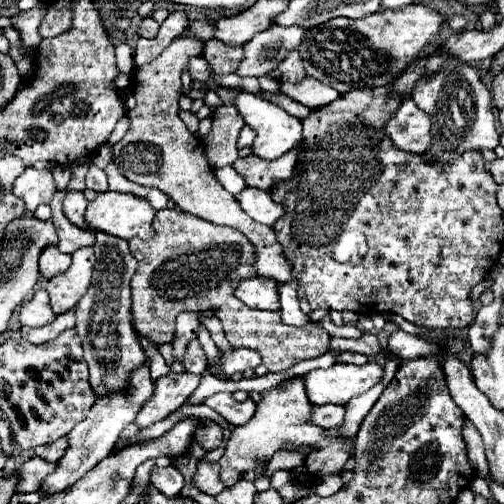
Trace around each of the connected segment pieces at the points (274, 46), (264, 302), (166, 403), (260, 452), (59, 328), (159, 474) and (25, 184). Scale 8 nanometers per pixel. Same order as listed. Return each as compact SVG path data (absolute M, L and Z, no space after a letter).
M271 26L265 32L255 34L247 44L243 44L243 60L239 62L237 76L265 76L277 70L279 62L285 60L287 52L295 50L301 44L303 28L299 26Z
M255 276L255 278L247 278L241 280L239 286L233 292L241 302L249 304L251 308L257 310L279 310L279 292L277 292L277 282L273 278L263 278L263 276Z
M171 372L169 376L159 378L155 382L151 398L139 410L139 416L135 420L137 426L147 428L147 426L155 424L157 420L167 418L171 412L175 412L179 406L183 406L187 402L187 398L199 386L199 380L201 380L201 376L191 376L187 372L181 372L181 374Z
M301 376L293 378L287 382L283 388L271 388L261 394L261 402L257 404L257 410L253 418L237 426L231 432L231 438L227 442L225 454L219 460L221 472L219 478L225 488L233 488L243 474L255 470L259 464L267 464L271 456L279 450L297 450L301 446L318 446L324 448L331 442L331 436L323 436L323 430L315 424L311 424L311 408L313 404L309 402L305 394L305 380Z
M75 310L55 316L49 324L45 324L41 328L27 328L27 326L23 326L21 328L21 336L25 340L29 340L31 344L47 344L47 342L55 340L63 330L73 328L73 326L75 326Z
M155 466L151 470L151 484L159 488L159 492L163 492L165 496L179 496L181 488L185 486L185 478L175 466L167 466L167 468Z
M27 168L13 184L13 194L25 202L27 212L35 212L39 204L49 204L55 194L51 172Z

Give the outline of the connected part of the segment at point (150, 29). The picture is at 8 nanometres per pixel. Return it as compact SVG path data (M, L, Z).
M143 18L139 28L137 28L137 36L143 36L143 38L155 38L159 30L159 24L153 20L153 18Z

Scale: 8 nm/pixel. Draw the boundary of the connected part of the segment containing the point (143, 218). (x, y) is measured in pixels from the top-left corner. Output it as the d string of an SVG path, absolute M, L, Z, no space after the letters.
M103 192L95 202L89 202L85 212L87 230L105 232L129 240L133 236L149 240L153 236L151 222L155 210L143 198L121 192Z

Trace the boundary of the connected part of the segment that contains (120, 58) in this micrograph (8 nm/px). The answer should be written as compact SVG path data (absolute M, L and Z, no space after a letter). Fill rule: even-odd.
M119 44L117 48L117 68L119 68L119 72L123 72L123 74L131 74L133 72L133 52L131 52L131 48L127 46L127 44Z

